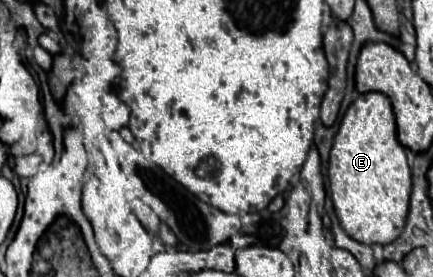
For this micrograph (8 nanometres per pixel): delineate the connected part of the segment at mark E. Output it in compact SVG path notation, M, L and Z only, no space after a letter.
M363 93L341 119L329 155L327 177L335 213L345 233L365 245L393 243L407 219L411 170L395 122L397 128L391 101L383 93Z

